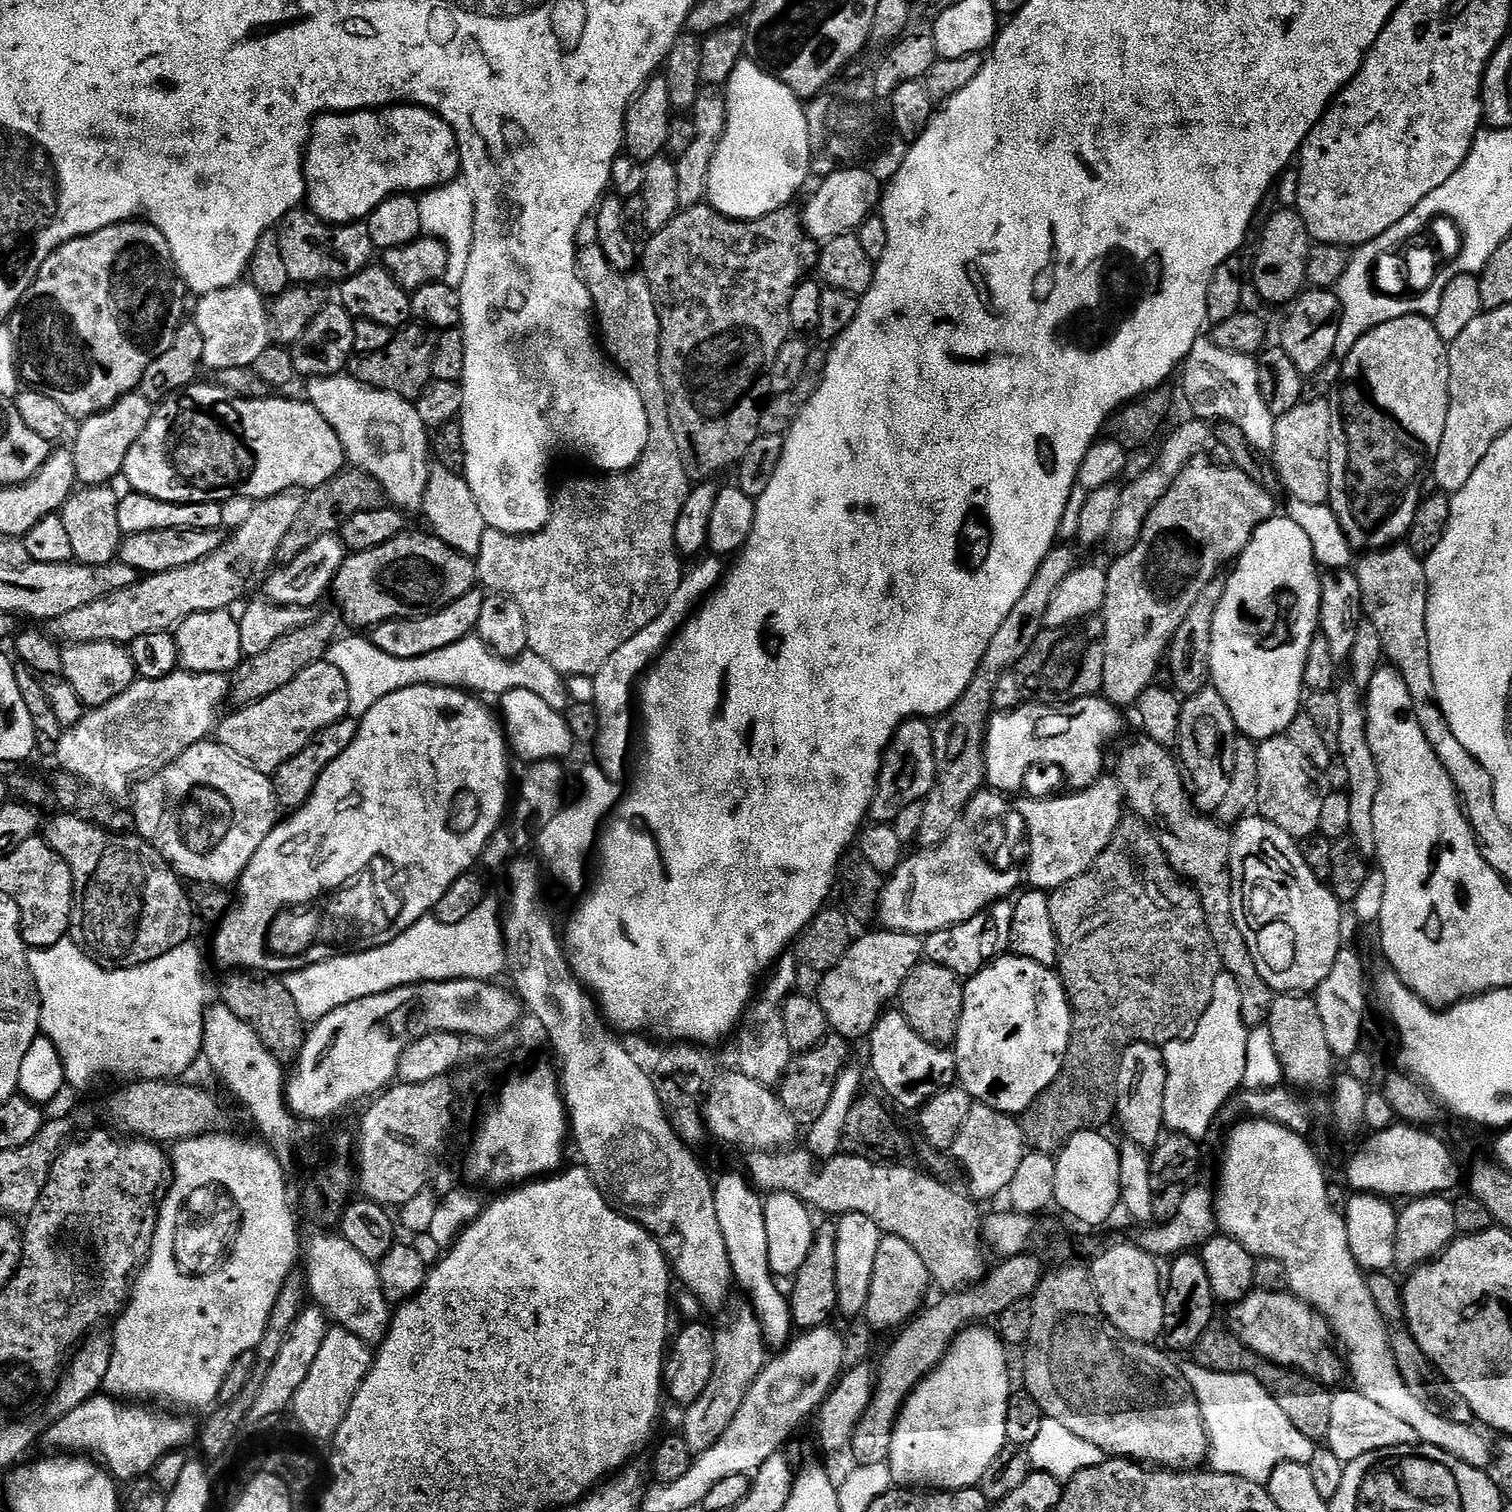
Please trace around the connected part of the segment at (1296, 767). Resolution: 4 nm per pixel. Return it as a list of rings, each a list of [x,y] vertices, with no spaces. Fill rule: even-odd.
[[[1285,734],[1282,736],[1271,736],[1268,740],[1259,741],[1258,744],[1258,802],[1256,803],[1256,812],[1263,816],[1264,819],[1270,821],[1274,826],[1278,826],[1278,830],[1286,830],[1286,834],[1290,834],[1292,839],[1299,842],[1306,839],[1307,836],[1317,835],[1320,831],[1318,821],[1322,811],[1322,802],[1326,795],[1326,787],[1324,788],[1325,773],[1321,769],[1314,766],[1314,762],[1310,762],[1310,758],[1306,758],[1306,754],[1302,754],[1302,750],[1298,750],[1298,746],[1294,746],[1294,742],[1290,742],[1290,738]]]

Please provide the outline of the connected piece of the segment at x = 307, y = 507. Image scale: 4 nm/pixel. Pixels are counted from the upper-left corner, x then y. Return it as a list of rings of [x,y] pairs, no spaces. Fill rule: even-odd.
[[[349,467],[340,472],[330,482],[311,489],[303,497],[304,505],[298,510],[298,518],[290,525],[286,538],[282,538],[282,546],[276,555],[280,564],[289,564],[298,558],[300,552],[305,552],[318,538],[331,536],[343,529],[346,518],[354,518],[354,514],[362,514],[362,510],[378,510],[385,507],[386,497],[382,490],[382,482],[360,468]]]

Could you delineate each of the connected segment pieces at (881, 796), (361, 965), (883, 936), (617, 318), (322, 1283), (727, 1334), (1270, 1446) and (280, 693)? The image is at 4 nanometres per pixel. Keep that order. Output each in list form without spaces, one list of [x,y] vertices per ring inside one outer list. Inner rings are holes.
[[[927,719],[905,720],[892,736],[884,761],[880,764],[880,777],[876,783],[876,796],[872,799],[871,823],[892,824],[907,807],[919,805],[936,784],[933,725]]]
[[[485,902],[474,910],[474,914],[462,918],[462,922],[443,924],[435,918],[425,918],[414,926],[410,926],[394,942],[386,942],[386,946],[378,946],[374,950],[365,952],[346,952],[337,954],[317,964],[306,966],[297,972],[289,972],[283,977],[286,990],[290,990],[290,998],[294,998],[294,1006],[298,1006],[298,1014],[306,1022],[315,1022],[326,1018],[338,1006],[346,1006],[358,998],[366,998],[374,994],[386,994],[395,988],[407,984],[430,984],[434,980],[487,980],[495,981],[496,968],[503,969],[506,957],[503,951],[498,950],[498,944],[503,943],[504,930],[498,926],[500,909]]]
[[[875,931],[868,932],[865,936],[857,935],[853,939],[852,945],[846,950],[845,957],[833,969],[819,977],[818,999],[828,1019],[829,1029],[849,1042],[860,1040],[863,1036],[864,1039],[871,1037],[874,1026],[891,1005],[888,1003],[891,1000],[893,1003],[899,997],[902,982],[906,982],[910,970],[914,970],[914,966],[921,963],[924,956],[924,940],[921,937],[911,936],[905,932]]]
[[[599,243],[589,248],[579,249],[576,266],[580,277],[583,278],[584,284],[592,295],[592,306],[595,319],[598,321],[598,336],[602,341],[603,351],[607,353],[612,363],[623,372],[625,378],[630,382],[634,382],[638,394],[642,394],[642,402],[646,406],[646,414],[648,415],[648,445],[644,451],[644,457],[629,472],[576,476],[573,480],[566,481],[557,492],[555,489],[552,496],[552,513],[546,522],[546,526],[541,532],[536,532],[532,536],[511,536],[505,532],[485,527],[480,552],[474,558],[479,583],[481,585],[485,584],[483,587],[489,593],[505,596],[514,602],[518,602],[518,607],[522,609],[522,614],[526,618],[530,651],[538,654],[538,658],[544,659],[545,662],[550,662],[550,666],[554,666],[554,670],[558,670],[565,678],[570,676],[596,676],[598,670],[602,670],[602,666],[606,666],[610,654],[614,654],[614,650],[618,650],[618,646],[630,642],[630,638],[634,638],[634,634],[638,634],[638,630],[646,630],[646,626],[650,626],[650,622],[654,622],[654,618],[658,618],[662,614],[662,610],[670,602],[674,590],[678,590],[682,579],[682,567],[680,568],[682,557],[676,551],[674,526],[678,526],[678,514],[682,514],[682,506],[686,506],[686,498],[690,491],[690,481],[686,470],[682,466],[682,454],[678,454],[678,441],[674,439],[674,426],[670,426],[668,395],[664,389],[662,374],[660,373],[660,319],[658,318],[658,310],[650,286],[644,280],[643,275],[616,270],[606,258],[606,254],[601,250]]]
[[[316,1230],[312,1237],[307,1237],[306,1243],[302,1248],[302,1256],[306,1261],[308,1259],[308,1272],[306,1271],[306,1288],[314,1299],[315,1307],[324,1311],[329,1321],[335,1327],[345,1328],[350,1334],[354,1334],[369,1346],[379,1346],[384,1340],[384,1335],[388,1333],[388,1328],[392,1324],[393,1309],[390,1307],[387,1298],[382,1290],[380,1281],[379,1267],[373,1261],[362,1258],[350,1242],[346,1242],[344,1237],[339,1234],[333,1234],[328,1230]]]
[[[748,1302],[742,1303],[741,1308],[732,1312],[725,1328],[717,1327],[716,1333],[716,1361],[714,1374],[710,1374],[710,1382],[706,1390],[702,1390],[702,1398],[698,1402],[687,1405],[684,1416],[684,1441],[690,1446],[694,1454],[710,1450],[722,1434],[726,1434],[726,1426],[734,1422],[734,1414],[738,1414],[746,1394],[750,1394],[750,1386],[754,1386],[754,1378],[763,1370],[770,1359],[770,1349],[764,1343],[762,1325],[758,1322],[756,1312]]]
[[[1188,1362],[1188,1365],[1183,1365],[1182,1378],[1191,1386],[1200,1407],[1204,1429],[1208,1435],[1207,1463],[1211,1471],[1266,1482],[1279,1464],[1308,1465],[1317,1445],[1310,1438],[1306,1438],[1306,1434],[1299,1432],[1294,1422],[1286,1418],[1286,1414],[1282,1414],[1282,1406],[1278,1406],[1278,1402],[1270,1398],[1267,1390],[1253,1376],[1249,1376],[1247,1372],[1222,1374],[1206,1370],[1194,1362]]]
[[[319,660],[314,666],[306,666],[294,682],[286,682],[282,690],[274,690],[266,698],[253,704],[237,707],[228,717],[221,719],[214,729],[215,743],[230,750],[254,770],[273,773],[298,750],[302,750],[326,726],[345,719],[350,706],[350,690],[346,690],[346,678],[338,666]]]

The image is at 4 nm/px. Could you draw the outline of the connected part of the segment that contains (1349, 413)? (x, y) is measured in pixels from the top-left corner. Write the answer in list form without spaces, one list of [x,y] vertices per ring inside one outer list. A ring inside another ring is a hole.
[[[1403,316],[1394,318],[1390,322],[1382,322],[1382,326],[1374,326],[1350,350],[1348,356],[1343,357],[1342,383],[1330,397],[1332,406],[1332,429],[1330,430],[1330,454],[1328,455],[1328,469],[1330,470],[1330,494],[1327,505],[1337,516],[1342,530],[1353,549],[1375,550],[1377,548],[1391,548],[1407,537],[1410,522],[1414,522],[1414,510],[1418,510],[1422,499],[1420,492],[1420,475],[1427,473],[1436,463],[1436,455],[1442,446],[1442,434],[1446,434],[1446,414],[1450,410],[1450,358],[1448,357],[1449,341],[1438,334],[1435,323],[1427,316]]]

